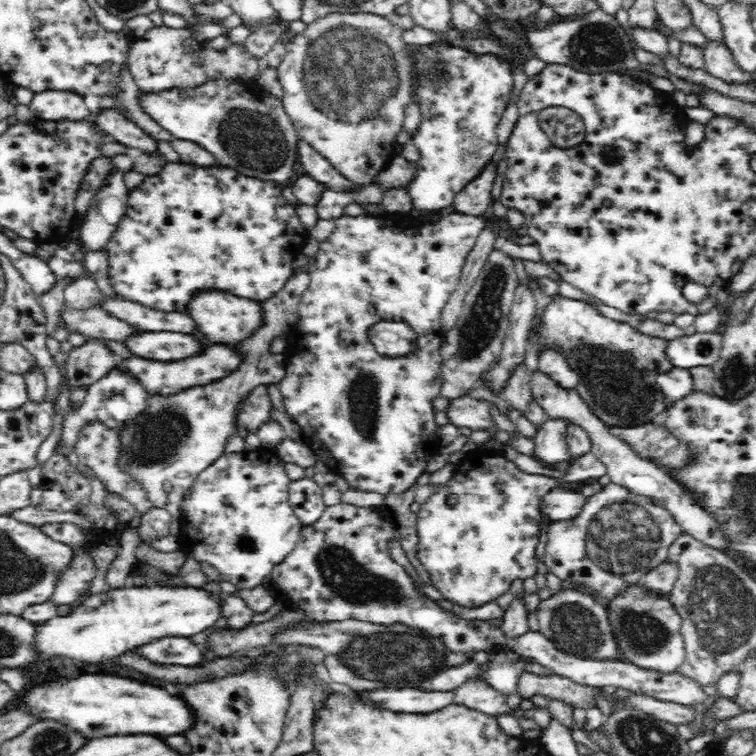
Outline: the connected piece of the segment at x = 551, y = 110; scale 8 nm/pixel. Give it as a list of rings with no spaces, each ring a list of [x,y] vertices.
[[[545,106],[538,111],[537,125],[548,135],[549,142],[571,149],[583,141],[585,126],[577,112],[561,106]]]

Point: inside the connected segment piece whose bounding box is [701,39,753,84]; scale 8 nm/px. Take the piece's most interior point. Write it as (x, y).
(719, 62)

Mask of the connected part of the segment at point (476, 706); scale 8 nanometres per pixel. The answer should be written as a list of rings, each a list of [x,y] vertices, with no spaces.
[[[474,677],[474,680],[466,680],[455,689],[456,704],[464,704],[469,708],[492,716],[509,711],[506,702],[508,697],[500,695],[495,688],[492,688],[492,685],[483,679],[479,680],[479,678]]]

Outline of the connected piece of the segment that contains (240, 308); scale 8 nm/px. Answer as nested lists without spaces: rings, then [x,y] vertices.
[[[215,287],[197,289],[186,304],[185,312],[214,344],[228,345],[247,337],[261,321],[258,302],[235,296],[230,292]]]

